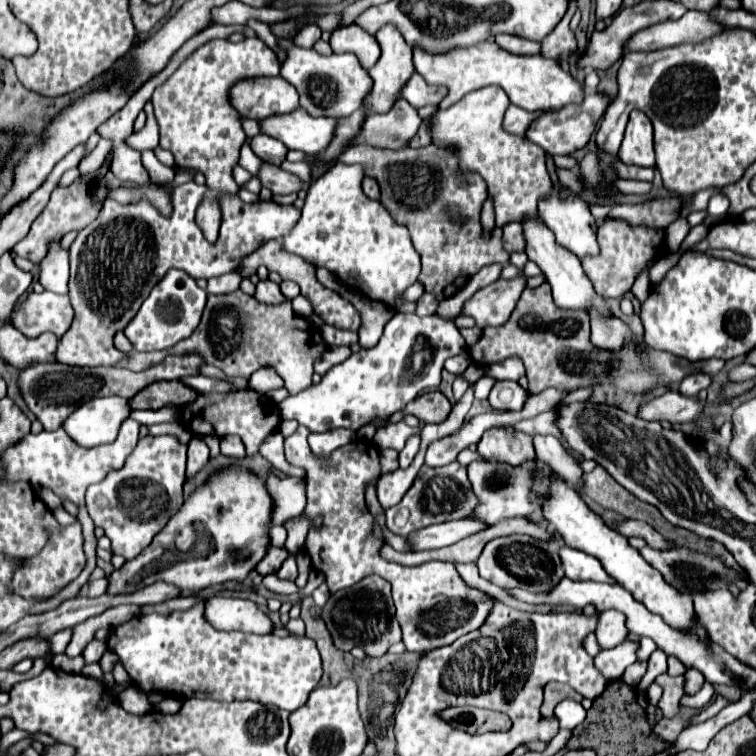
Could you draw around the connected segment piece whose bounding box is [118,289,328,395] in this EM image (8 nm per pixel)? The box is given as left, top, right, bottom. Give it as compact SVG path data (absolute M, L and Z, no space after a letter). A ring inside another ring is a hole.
M236 289L224 295L208 295L208 303L198 329L192 337L180 341L172 349L138 353L132 359L124 359L118 367L128 367L132 371L144 371L158 365L166 355L192 355L198 353L208 365L222 369L226 375L250 377L260 367L272 367L284 379L290 395L296 395L312 385L314 363L328 349L322 333L308 319L300 317L292 309L292 301L286 299L278 305L258 303L254 297Z

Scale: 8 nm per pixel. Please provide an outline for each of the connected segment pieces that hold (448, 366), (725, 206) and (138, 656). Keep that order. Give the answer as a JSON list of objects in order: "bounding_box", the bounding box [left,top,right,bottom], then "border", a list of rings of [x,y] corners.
[{"bounding_box":[444,351,471,375],"border":[[[464,351],[457,356],[448,358],[444,363],[444,369],[454,375],[459,375],[468,368],[471,362],[468,352]]]},{"bounding_box":[708,193,730,215],"border":[[[724,193],[712,195],[710,203],[708,203],[708,213],[710,215],[724,215],[730,209],[730,199]]]},{"bounding_box":[106,604,322,711],"border":[[[205,604],[188,611],[172,611],[172,613],[146,613],[130,619],[124,625],[118,625],[110,631],[106,641],[108,649],[116,653],[132,677],[132,681],[142,691],[164,691],[166,695],[180,695],[184,699],[218,699],[218,701],[244,701],[254,699],[260,703],[270,703],[282,707],[286,711],[296,711],[302,707],[310,695],[310,691],[318,685],[322,677],[322,663],[316,643],[310,637],[276,637],[276,635],[248,635],[240,631],[224,633],[212,629],[204,619]]]}]

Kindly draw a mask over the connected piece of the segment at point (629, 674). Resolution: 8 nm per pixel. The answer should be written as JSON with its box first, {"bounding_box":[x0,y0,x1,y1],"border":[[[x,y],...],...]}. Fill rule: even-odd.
{"bounding_box":[622,661,646,685],"border":[[[636,661],[636,663],[632,663],[632,665],[624,671],[622,681],[624,681],[624,683],[628,683],[628,685],[638,685],[638,683],[640,683],[640,679],[644,677],[644,673],[646,673],[646,663]]]}

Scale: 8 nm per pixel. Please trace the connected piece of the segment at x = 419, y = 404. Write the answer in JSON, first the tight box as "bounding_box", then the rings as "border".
{"bounding_box":[404,391,452,423],"border":[[[426,391],[418,399],[414,399],[404,411],[416,415],[418,419],[424,419],[426,423],[442,423],[450,415],[452,405],[444,393]]]}

